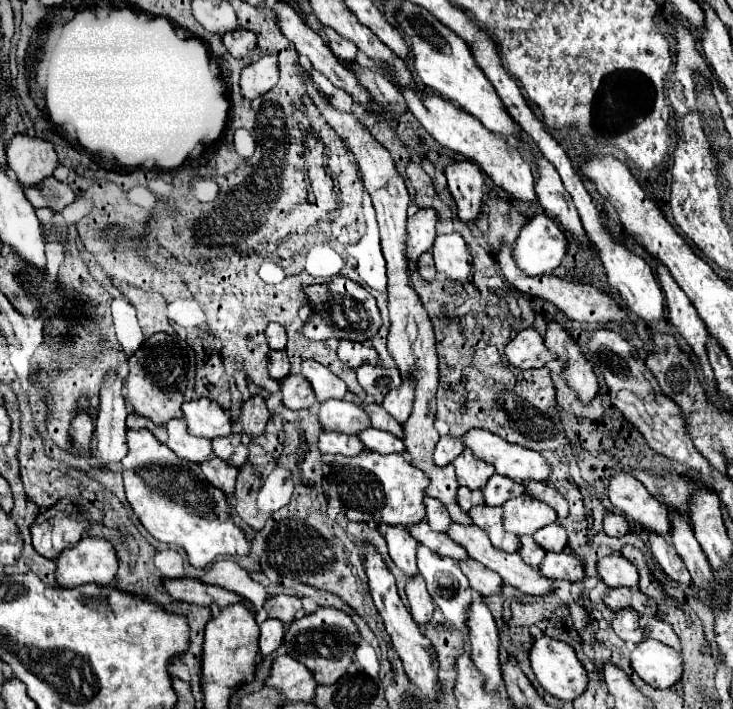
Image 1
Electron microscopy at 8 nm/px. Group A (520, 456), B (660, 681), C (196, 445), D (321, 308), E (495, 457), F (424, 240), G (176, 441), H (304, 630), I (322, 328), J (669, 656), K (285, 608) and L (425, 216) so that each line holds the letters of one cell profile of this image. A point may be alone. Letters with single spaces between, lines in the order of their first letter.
A E
B J
C G
D I
F L
H
K

